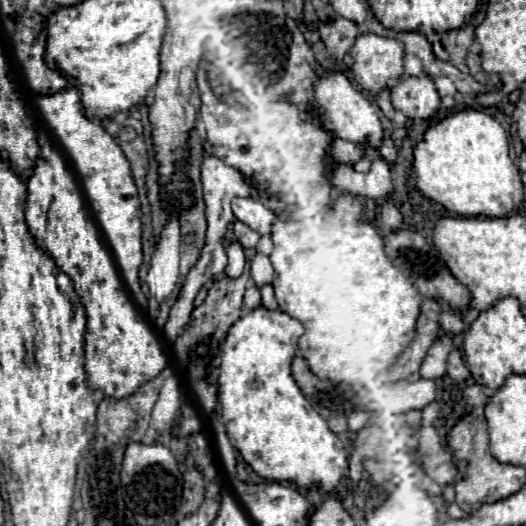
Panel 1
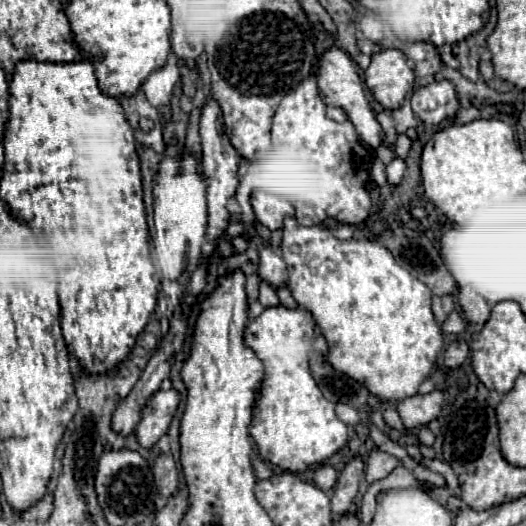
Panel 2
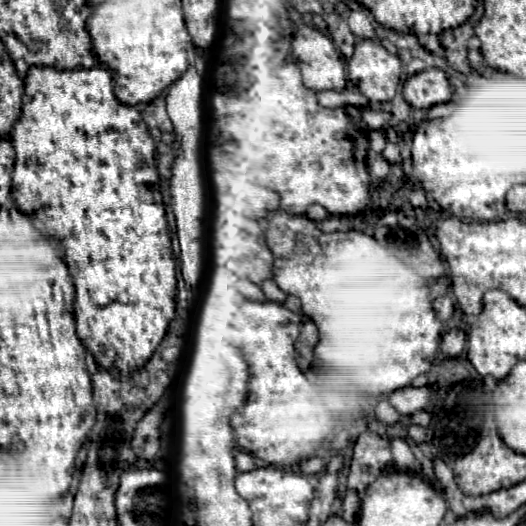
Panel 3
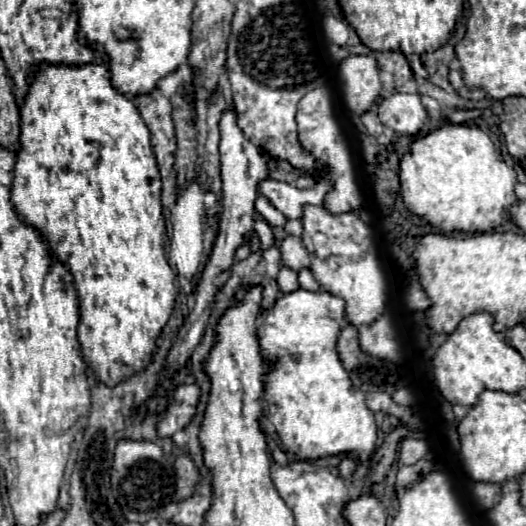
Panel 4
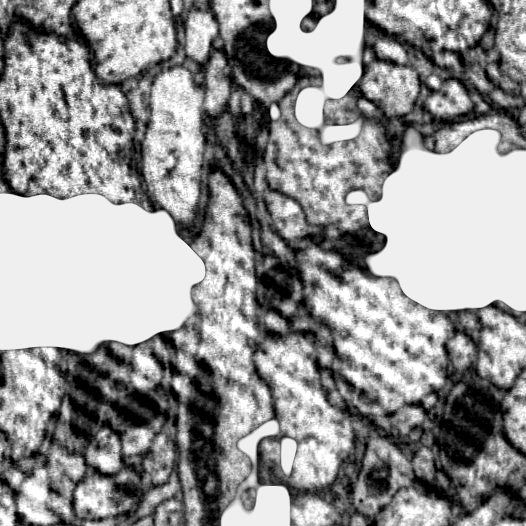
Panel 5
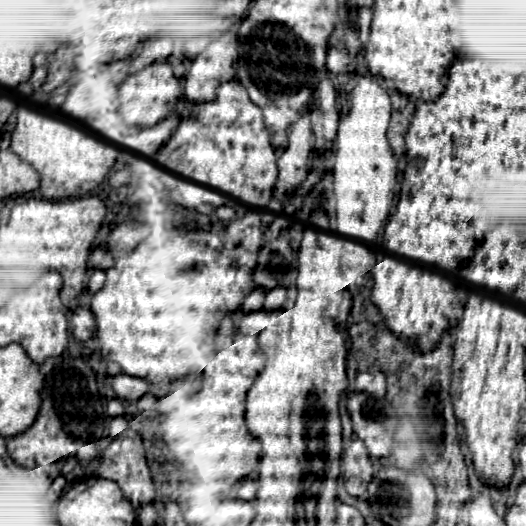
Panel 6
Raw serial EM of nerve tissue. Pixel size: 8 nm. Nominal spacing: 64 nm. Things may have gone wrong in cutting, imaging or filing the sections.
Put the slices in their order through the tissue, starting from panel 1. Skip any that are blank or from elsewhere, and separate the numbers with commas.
1, 4, 2, 3, 6, 5

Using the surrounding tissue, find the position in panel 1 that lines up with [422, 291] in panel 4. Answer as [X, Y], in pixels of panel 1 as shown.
[446, 274]

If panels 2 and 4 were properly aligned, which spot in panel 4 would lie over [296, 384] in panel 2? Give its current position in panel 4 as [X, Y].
[322, 374]

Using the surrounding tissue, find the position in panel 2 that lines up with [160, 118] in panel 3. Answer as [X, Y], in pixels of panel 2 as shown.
[140, 105]

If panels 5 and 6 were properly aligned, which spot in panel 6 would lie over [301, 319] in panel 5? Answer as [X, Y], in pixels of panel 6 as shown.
[249, 306]

